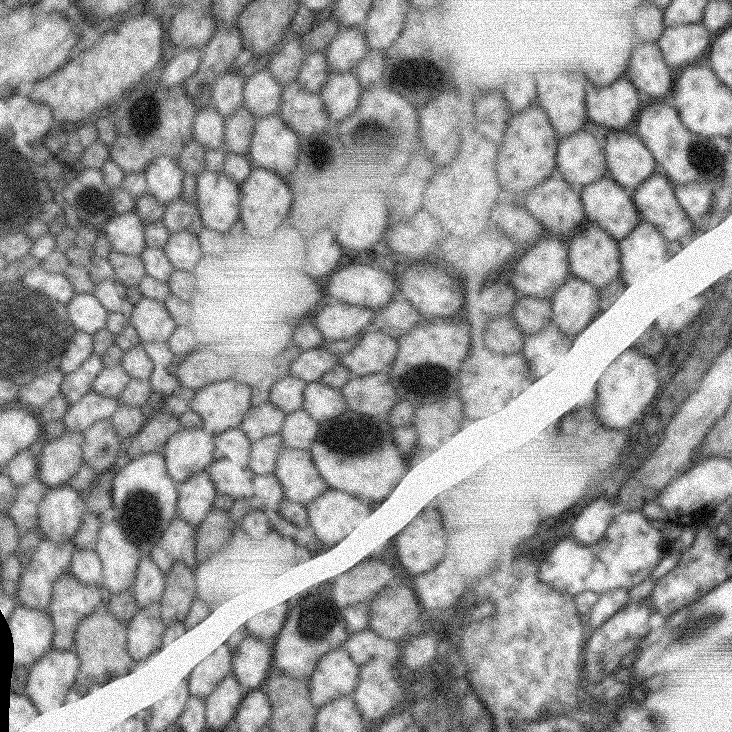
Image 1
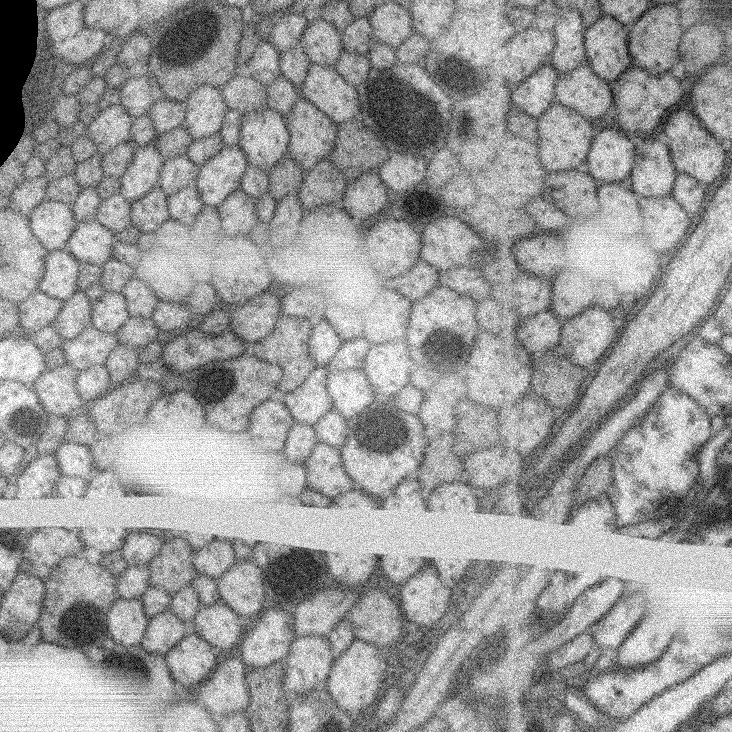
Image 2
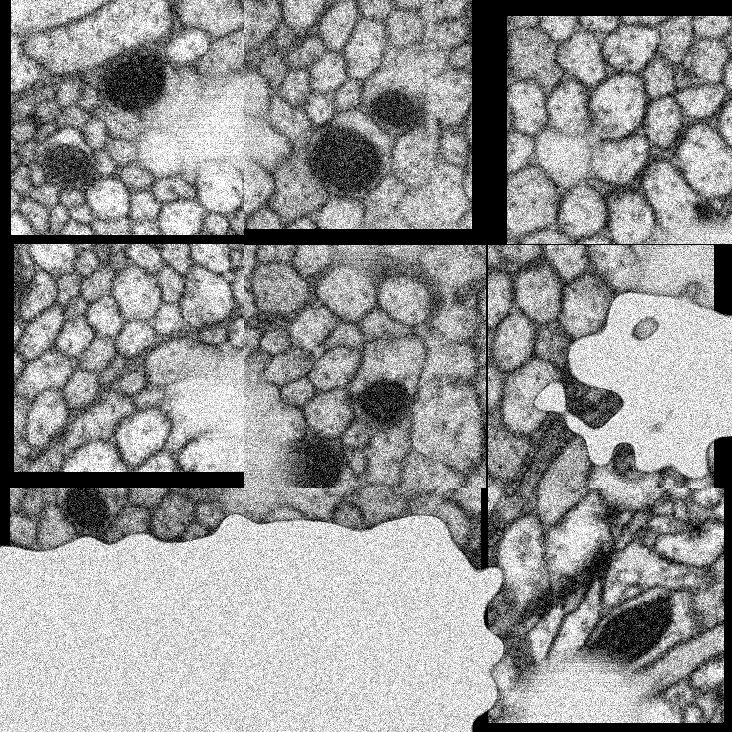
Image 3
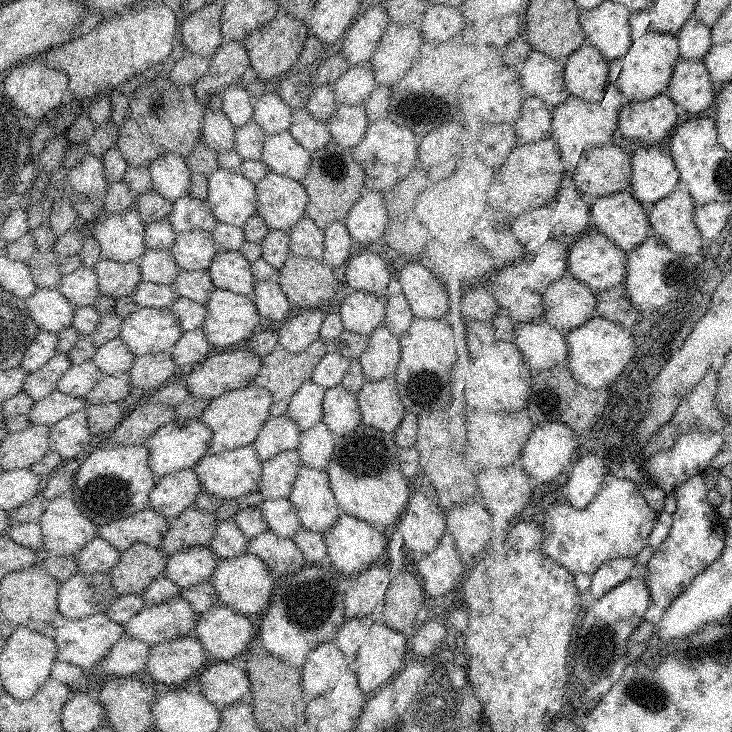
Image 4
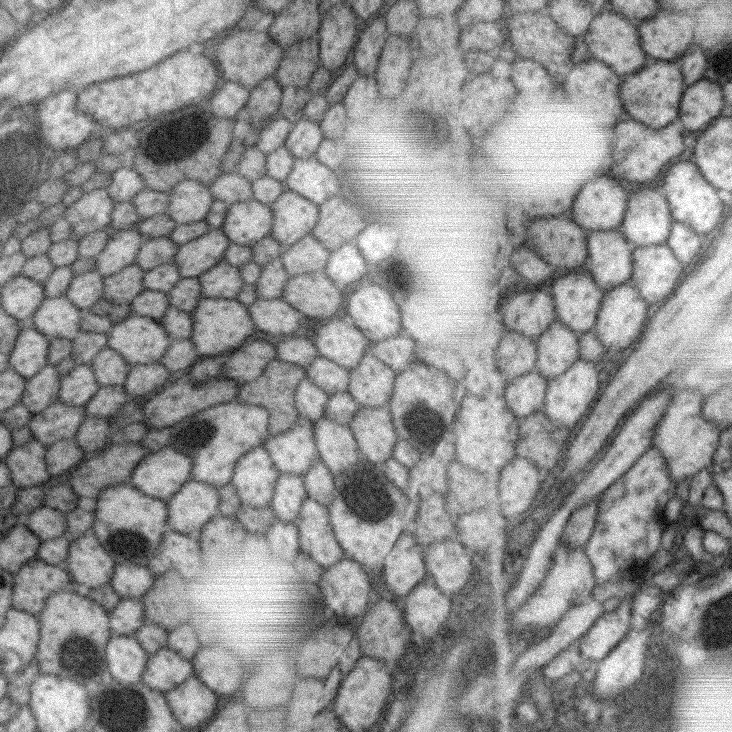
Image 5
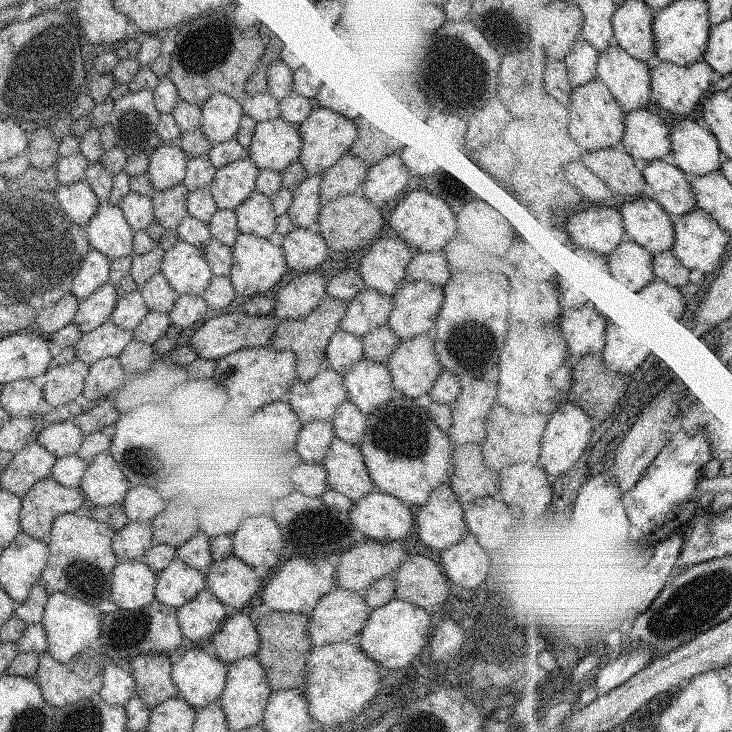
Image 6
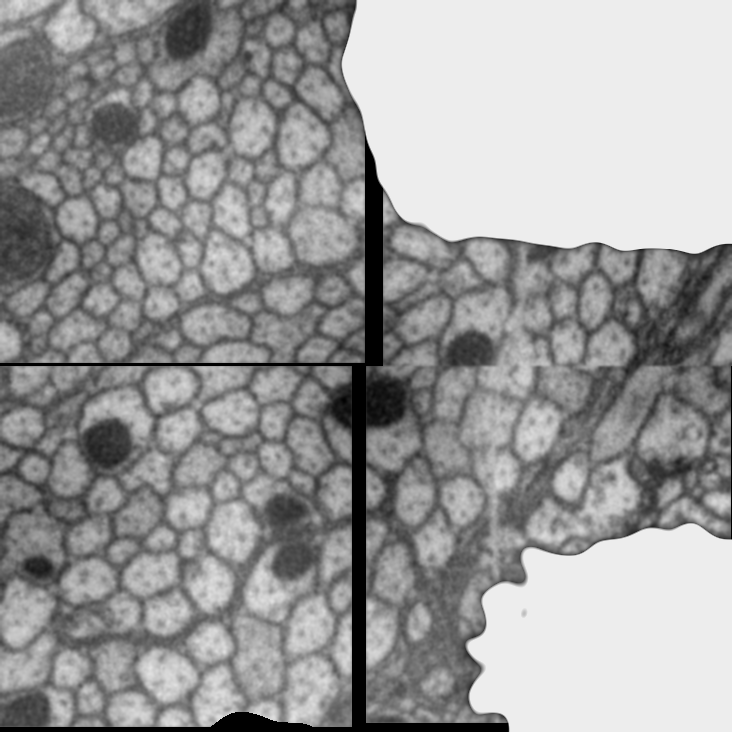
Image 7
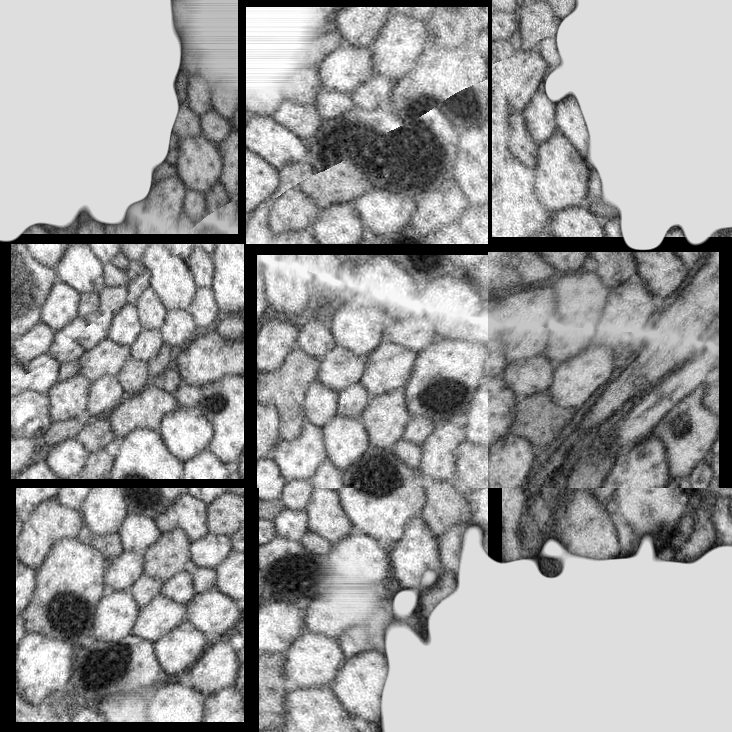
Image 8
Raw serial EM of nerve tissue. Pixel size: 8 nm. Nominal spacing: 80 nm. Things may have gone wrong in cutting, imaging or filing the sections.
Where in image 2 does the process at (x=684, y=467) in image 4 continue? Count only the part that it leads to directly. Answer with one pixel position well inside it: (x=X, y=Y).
(x=703, y=370)

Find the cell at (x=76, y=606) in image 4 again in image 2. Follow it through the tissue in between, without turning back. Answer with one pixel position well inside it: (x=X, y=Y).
(x=131, y=585)

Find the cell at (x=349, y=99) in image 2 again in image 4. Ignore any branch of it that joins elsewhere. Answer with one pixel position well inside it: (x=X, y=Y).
(x=281, y=154)

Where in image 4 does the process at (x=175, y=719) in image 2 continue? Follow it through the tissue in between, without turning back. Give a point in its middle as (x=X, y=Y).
(x=184, y=717)

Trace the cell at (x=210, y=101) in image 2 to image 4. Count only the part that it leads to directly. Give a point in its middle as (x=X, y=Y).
(x=169, y=177)

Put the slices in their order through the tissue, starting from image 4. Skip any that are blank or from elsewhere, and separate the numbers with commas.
4, 1, 7, 3, 6, 8, 5, 2

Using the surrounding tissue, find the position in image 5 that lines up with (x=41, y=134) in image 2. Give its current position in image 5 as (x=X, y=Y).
(x=21, y=215)

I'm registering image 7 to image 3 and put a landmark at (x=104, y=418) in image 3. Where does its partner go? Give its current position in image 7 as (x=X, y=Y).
(x=127, y=370)

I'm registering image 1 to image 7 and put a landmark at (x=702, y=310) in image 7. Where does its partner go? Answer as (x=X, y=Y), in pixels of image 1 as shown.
(x=721, y=329)

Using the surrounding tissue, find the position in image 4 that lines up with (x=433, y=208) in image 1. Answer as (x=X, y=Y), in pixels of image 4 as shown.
(x=426, y=216)

